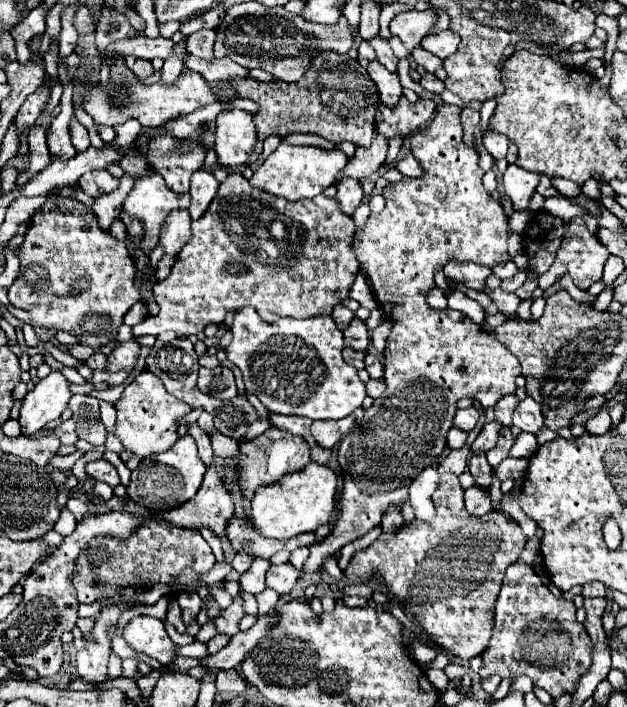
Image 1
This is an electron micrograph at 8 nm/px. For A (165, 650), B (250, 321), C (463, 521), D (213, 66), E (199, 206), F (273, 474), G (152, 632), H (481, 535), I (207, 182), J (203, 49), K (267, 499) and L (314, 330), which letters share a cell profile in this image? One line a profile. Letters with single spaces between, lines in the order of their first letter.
A G
B L
C H
D
E I
F
J
K

